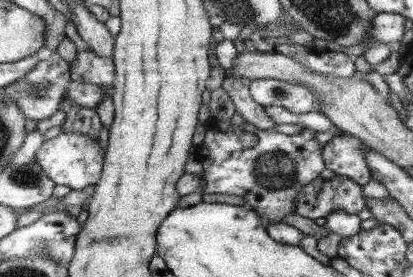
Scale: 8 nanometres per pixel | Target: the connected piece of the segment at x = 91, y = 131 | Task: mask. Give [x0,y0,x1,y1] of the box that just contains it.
[60,99,103,138]

